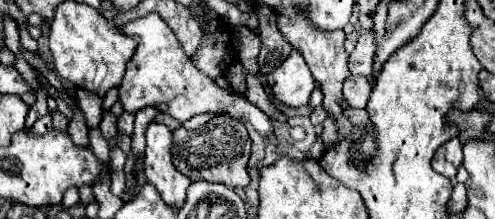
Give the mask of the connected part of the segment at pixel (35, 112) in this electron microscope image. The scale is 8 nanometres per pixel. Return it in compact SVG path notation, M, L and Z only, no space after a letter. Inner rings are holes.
M42 88L38 94L36 94L36 104L30 108L30 112L28 112L28 118L26 118L26 126L28 128L32 128L32 124L38 120L38 118L42 118L42 116L46 116L50 110L48 110L48 106L46 106L46 98L48 98L48 94L46 94L46 88Z

